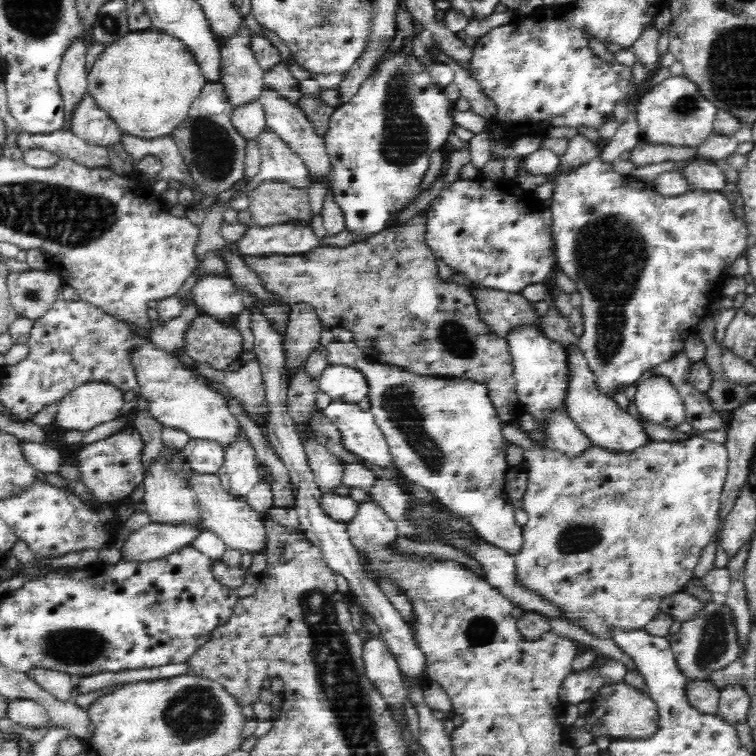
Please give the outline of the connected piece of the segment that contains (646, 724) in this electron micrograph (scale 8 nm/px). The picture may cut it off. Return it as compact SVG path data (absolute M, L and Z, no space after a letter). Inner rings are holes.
M624 682L604 685L598 689L591 701L591 709L585 713L583 729L598 738L608 736L626 742L646 739L658 730L658 714L656 703L646 692L640 691Z

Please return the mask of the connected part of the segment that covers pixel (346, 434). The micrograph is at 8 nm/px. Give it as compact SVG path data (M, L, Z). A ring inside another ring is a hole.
M332 398L328 407L322 411L332 424L338 427L346 450L368 464L380 466L380 470L396 470L387 440L370 411L364 412L358 404L335 398Z

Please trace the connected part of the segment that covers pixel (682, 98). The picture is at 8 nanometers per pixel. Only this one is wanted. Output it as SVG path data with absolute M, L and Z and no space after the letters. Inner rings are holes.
M671 76L640 96L637 119L640 140L652 145L684 146L696 150L710 134L717 108L684 76Z

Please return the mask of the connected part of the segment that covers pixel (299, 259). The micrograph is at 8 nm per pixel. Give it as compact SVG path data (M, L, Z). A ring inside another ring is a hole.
M420 212L418 215L412 217L407 223L396 225L396 228L390 228L390 230L382 230L375 236L362 240L362 243L355 243L348 247L332 247L319 245L314 250L306 252L306 254L298 254L291 256L282 256L272 254L269 256L242 256L243 262L247 268L252 270L252 273L258 276L259 282L264 285L267 292L270 292L273 296L276 296L276 300L288 304L291 308L298 304L304 304L310 308L314 308L314 312L320 319L320 322L324 327L340 327L349 330L353 333L353 340L358 345L358 348L362 349L374 362L380 364L388 364L389 366L406 370L410 374L416 374L417 376L428 376L442 379L458 379L458 380L470 380L477 384L486 385L486 391L488 391L488 399L494 406L498 419L504 424L512 423L517 420L525 409L520 400L518 400L516 394L516 380L514 379L514 368L512 365L511 354L509 351L509 344L507 339L500 338L496 333L490 330L490 327L481 319L480 313L478 313L478 307L476 307L476 297L473 292L468 290L465 285L459 285L455 282L443 282L440 280L438 274L438 268L435 264L437 259L432 255L432 251L428 249L425 242L426 233L426 212Z

